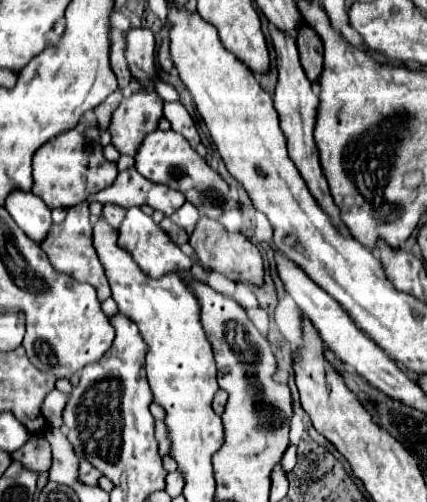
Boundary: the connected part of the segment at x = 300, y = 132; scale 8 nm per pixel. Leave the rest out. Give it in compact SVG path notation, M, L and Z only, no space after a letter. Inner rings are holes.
M272 28L270 34L272 34L272 42L274 42L274 50L276 50L276 66L278 66L278 86L276 86L276 94L274 94L274 108L280 116L280 126L282 126L282 132L286 136L288 154L290 154L294 166L298 168L300 176L304 178L312 196L332 216L332 222L344 232L344 224L340 222L338 208L336 208L336 204L330 196L328 182L324 180L324 172L322 172L322 166L320 166L320 160L318 160L318 150L316 150L316 144L314 144L314 138L312 138L312 130L314 130L314 124L316 124L318 96L316 96L312 82L304 74L304 68L298 60L296 38L288 36L288 32L280 32L278 28Z

